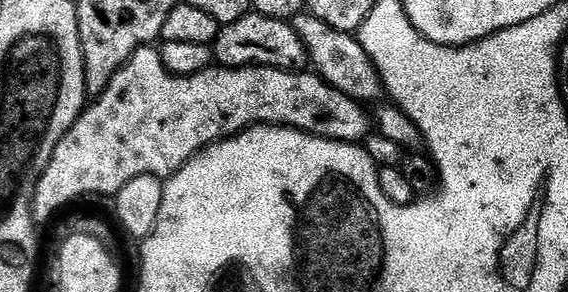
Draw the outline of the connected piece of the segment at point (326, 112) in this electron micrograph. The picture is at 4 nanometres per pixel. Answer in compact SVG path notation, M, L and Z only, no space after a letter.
M156 45L141 46L129 57L129 61L117 71L117 75L109 81L107 88L101 94L96 95L95 100L86 105L77 118L77 122L59 140L47 168L37 180L36 190L33 191L33 213L38 219L49 218L60 206L67 205L72 198L81 198L84 194L116 195L117 191L123 188L123 184L127 184L127 180L135 180L135 176L153 174L159 179L168 180L171 175L183 169L206 146L212 146L213 143L220 142L222 138L232 138L233 135L241 133L242 130L248 130L254 124L288 126L294 130L303 130L306 134L315 134L318 138L331 138L334 142L357 144L368 138L371 133L371 114L369 110L367 112L364 108L366 107L360 101L335 89L313 72L276 70L273 66L238 66L236 68L210 68L200 70L198 74L170 74L163 64L161 51Z

